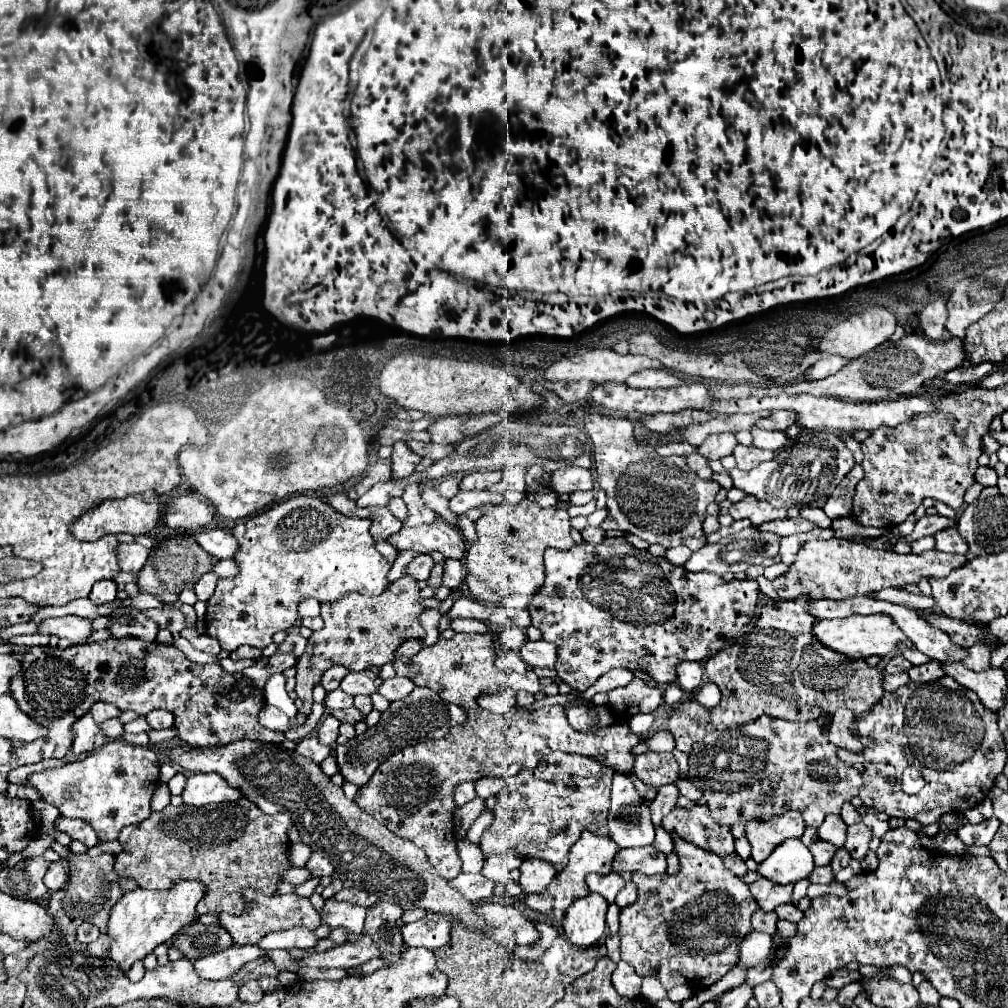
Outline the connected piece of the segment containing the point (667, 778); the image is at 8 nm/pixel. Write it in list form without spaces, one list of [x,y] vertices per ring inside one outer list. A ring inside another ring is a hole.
[[[642,752],[634,760],[634,774],[648,786],[660,788],[680,778],[680,766],[672,752]]]

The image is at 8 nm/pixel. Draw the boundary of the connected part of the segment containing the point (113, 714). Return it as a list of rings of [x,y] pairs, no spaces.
[[[96,702],[92,708],[90,708],[90,714],[94,716],[96,724],[102,724],[110,718],[118,718],[120,716],[120,710],[112,704],[106,704],[106,702]]]

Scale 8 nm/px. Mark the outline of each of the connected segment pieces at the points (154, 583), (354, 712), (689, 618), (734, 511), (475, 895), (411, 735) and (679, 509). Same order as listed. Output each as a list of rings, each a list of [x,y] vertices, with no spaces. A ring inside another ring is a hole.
[[[178,534],[178,536],[172,536],[172,538],[162,540],[150,552],[150,558],[148,558],[144,570],[138,572],[136,584],[138,584],[138,590],[140,592],[152,594],[160,602],[164,602],[164,604],[174,604],[174,602],[178,602],[180,592],[184,588],[196,584],[200,580],[200,576],[204,576],[206,572],[210,572],[216,562],[218,562],[216,558],[212,558],[210,554],[206,554],[202,550],[202,546],[196,544],[194,536],[190,536],[190,534]]]
[[[348,708],[348,710],[334,710],[332,712],[340,722],[348,722],[348,724],[358,724],[358,722],[362,722],[364,720],[364,716],[362,716],[362,712],[358,710],[358,708]]]
[[[606,538],[602,544],[574,544],[572,550],[546,550],[546,580],[542,590],[532,596],[528,612],[532,624],[542,632],[542,638],[558,646],[556,672],[562,682],[574,690],[590,688],[602,674],[612,668],[642,670],[652,676],[658,686],[674,684],[676,662],[706,660],[736,640],[742,628],[754,618],[758,604],[756,580],[726,582],[712,572],[688,572],[674,566],[666,558],[652,556],[648,550],[638,550],[640,556],[622,554],[618,568],[618,548],[634,548],[624,538]]]
[[[746,496],[744,500],[730,506],[730,516],[734,520],[748,518],[752,524],[758,526],[758,524],[764,524],[764,522],[770,522],[770,520],[776,520],[776,518],[786,518],[786,510],[784,508],[774,508],[768,502],[754,500],[752,496]]]
[[[460,874],[458,878],[448,882],[454,890],[458,890],[470,902],[484,902],[492,896],[494,882],[488,880],[484,874]]]
[[[414,688],[404,700],[396,700],[390,708],[380,716],[374,728],[368,728],[364,734],[348,740],[344,746],[336,748],[336,760],[340,774],[344,780],[354,782],[356,786],[364,786],[374,770],[380,766],[382,760],[392,756],[392,752],[402,750],[404,746],[424,742],[424,740],[440,740],[444,738],[450,728],[460,726],[466,720],[466,712],[450,702],[444,702],[434,690],[430,688]]]
[[[588,414],[584,426],[594,444],[598,484],[608,494],[608,516],[602,528],[634,534],[650,544],[658,542],[666,548],[688,546],[696,552],[706,542],[702,522],[706,518],[706,506],[714,500],[720,484],[698,478],[684,456],[662,458],[654,448],[638,442],[632,422],[626,418]]]

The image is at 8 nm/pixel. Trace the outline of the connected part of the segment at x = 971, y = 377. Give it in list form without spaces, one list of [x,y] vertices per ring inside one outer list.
[[[982,362],[980,366],[958,366],[958,368],[950,370],[950,372],[946,372],[944,378],[950,384],[976,384],[984,376],[988,376],[992,370],[994,370],[994,364]]]

